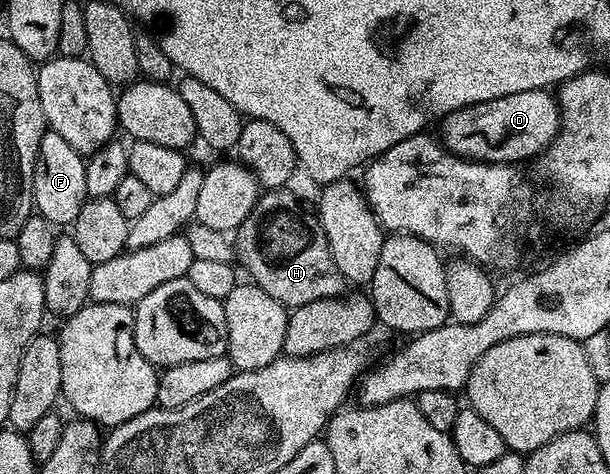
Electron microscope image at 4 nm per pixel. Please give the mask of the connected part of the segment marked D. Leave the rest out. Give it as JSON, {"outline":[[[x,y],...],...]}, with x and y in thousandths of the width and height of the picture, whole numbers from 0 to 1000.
{"outline":[[[897,188],[843,194],[836,203],[823,203],[810,211],[797,211],[784,219],[770,219],[764,228],[751,228],[730,249],[720,251],[720,297],[741,325],[754,333],[770,333],[775,342],[823,342],[828,346],[854,346],[864,333],[877,335],[892,323],[892,314],[911,291],[918,274],[918,217],[910,196]]]}

